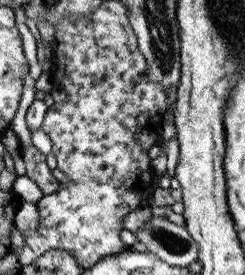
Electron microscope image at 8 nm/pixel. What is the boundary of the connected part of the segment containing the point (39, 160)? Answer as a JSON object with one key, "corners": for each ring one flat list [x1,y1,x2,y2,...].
{"corners":[[20,144,19,151,25,163,25,175,36,182,45,196,55,192,61,182,54,178,50,168,46,165,46,155,32,145,25,147]]}

